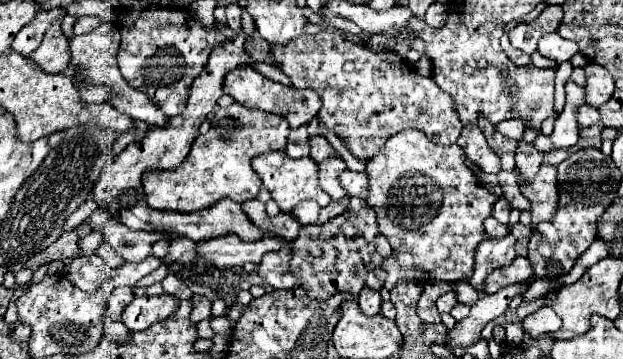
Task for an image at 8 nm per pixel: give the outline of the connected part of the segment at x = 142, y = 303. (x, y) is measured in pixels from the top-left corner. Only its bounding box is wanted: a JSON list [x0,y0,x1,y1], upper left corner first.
[121,294,175,330]

